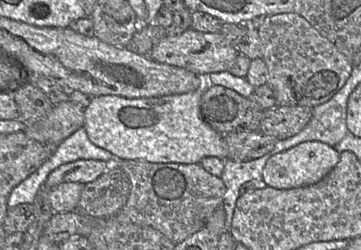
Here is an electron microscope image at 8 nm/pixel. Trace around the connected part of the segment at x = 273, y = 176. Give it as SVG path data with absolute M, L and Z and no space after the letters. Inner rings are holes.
M303 142L272 156L263 168L263 181L275 189L292 189L314 185L322 180L338 163L340 153L334 147L320 142Z

